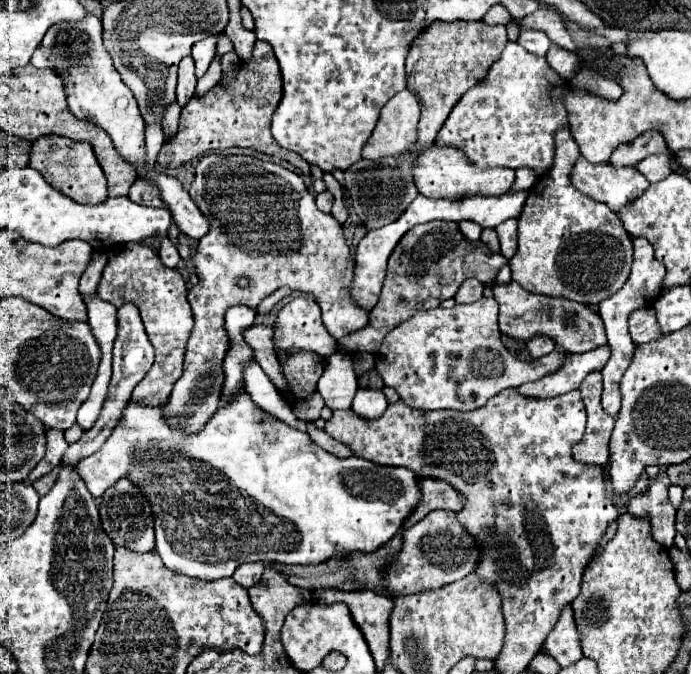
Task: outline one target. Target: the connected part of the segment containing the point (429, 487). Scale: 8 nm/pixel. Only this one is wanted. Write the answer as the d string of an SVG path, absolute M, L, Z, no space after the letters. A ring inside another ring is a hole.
M422 480L420 484L420 502L412 510L412 514L404 520L404 528L414 526L432 510L460 510L462 498L460 494L442 480Z

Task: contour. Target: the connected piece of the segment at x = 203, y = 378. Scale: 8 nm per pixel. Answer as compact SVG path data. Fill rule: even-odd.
M246 154L204 156L196 166L190 196L208 216L210 230L198 240L192 256L198 274L198 284L188 290L194 328L186 346L184 372L174 384L166 414L170 418L188 416L188 420L172 420L172 424L180 422L188 430L200 430L220 402L222 360L230 344L222 328L228 308L258 306L282 286L308 292L322 308L322 322L334 340L364 328L368 310L352 298L356 264L342 224L316 208L314 196L292 170ZM240 278L248 278L246 288L238 286Z

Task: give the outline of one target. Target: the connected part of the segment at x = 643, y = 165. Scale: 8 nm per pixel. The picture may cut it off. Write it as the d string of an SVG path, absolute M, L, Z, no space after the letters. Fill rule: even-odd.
M668 154L648 156L644 162L640 162L640 164L636 166L636 170L640 170L640 174L644 174L644 178L646 178L648 182L658 182L658 180L666 178L668 174L672 174L670 156L668 156Z

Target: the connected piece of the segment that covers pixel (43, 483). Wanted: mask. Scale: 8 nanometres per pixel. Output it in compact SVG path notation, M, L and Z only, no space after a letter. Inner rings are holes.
M50 472L50 474L42 476L42 478L38 478L38 482L32 482L32 486L38 490L38 494L40 494L40 496L44 496L44 494L52 488L54 480L56 480L56 476L54 476L54 472Z

